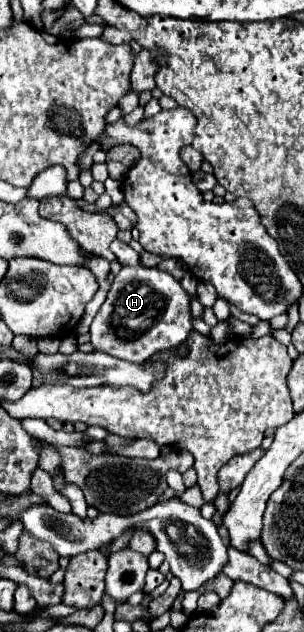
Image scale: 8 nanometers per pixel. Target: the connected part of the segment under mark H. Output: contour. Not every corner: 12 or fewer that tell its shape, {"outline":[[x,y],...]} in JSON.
{"outline":[[123,266],[93,318],[95,350],[185,354],[189,296],[171,274]]}

